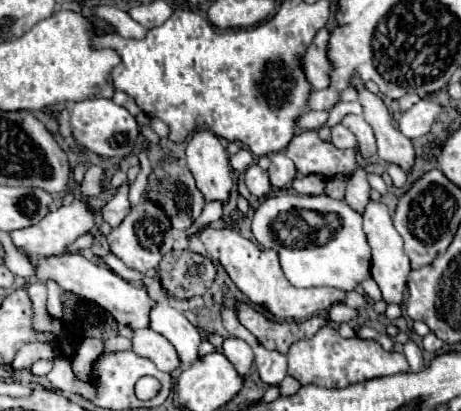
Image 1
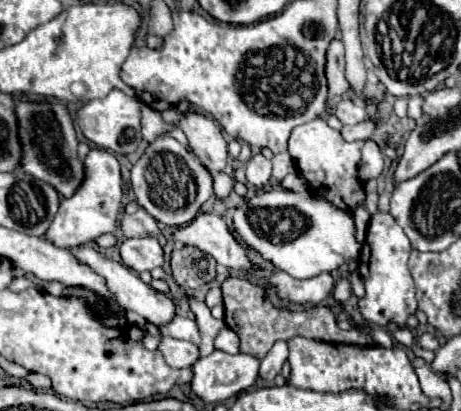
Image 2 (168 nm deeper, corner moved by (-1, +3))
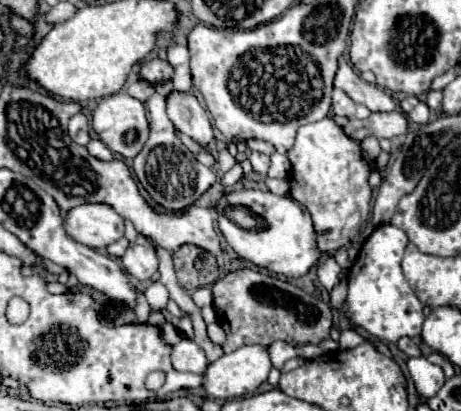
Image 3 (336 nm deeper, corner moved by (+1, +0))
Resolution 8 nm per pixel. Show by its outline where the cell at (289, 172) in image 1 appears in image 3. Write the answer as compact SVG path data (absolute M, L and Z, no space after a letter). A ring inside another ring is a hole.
M272 153L270 155L272 159L272 165L270 165L270 171L268 171L268 177L278 177L278 179L288 179L290 177L290 169L292 169L292 163L286 155L282 153Z

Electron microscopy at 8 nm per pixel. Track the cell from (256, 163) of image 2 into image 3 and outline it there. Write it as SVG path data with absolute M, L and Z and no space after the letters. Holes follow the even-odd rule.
M250 153L250 163L252 163L254 173L266 175L268 173L268 167L270 167L270 157L268 155L262 155L262 153Z

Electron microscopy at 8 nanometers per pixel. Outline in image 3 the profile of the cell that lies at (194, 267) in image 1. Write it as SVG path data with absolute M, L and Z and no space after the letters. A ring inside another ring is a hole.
M182 245L174 253L174 267L178 283L188 291L212 285L218 279L216 259L196 245Z

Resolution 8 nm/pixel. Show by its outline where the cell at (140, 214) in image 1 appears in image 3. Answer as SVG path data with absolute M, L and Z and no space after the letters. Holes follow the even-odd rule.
M132 243L122 257L122 265L138 281L148 281L158 271L156 251L146 243Z

